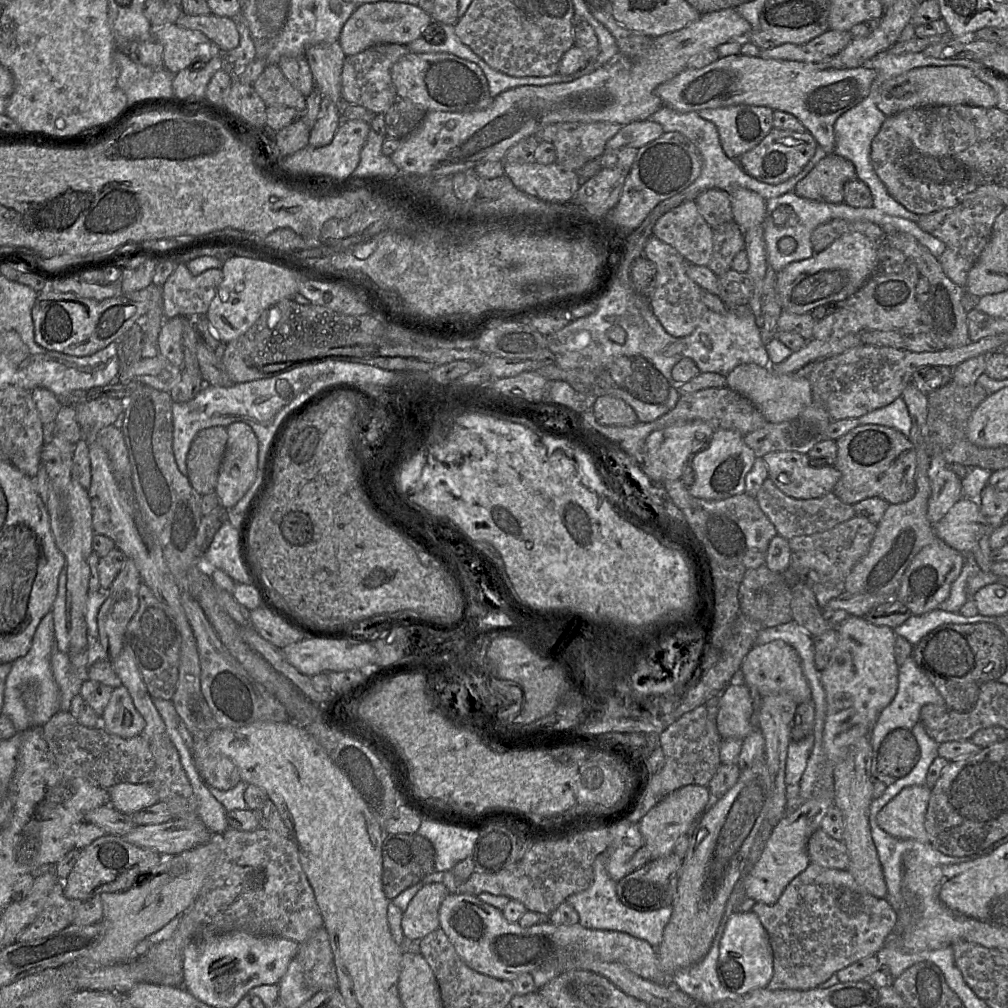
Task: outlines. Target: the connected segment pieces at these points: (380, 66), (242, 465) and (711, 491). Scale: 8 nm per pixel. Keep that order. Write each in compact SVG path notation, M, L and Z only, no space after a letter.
M379 44L356 55L346 56L342 70L342 97L345 104L367 108L375 114L385 114L398 95L391 78L393 65L410 53L407 45Z
M244 422L227 426L228 440L215 493L224 508L233 507L253 485L258 471L258 439Z
M735 430L714 431L709 442L692 461L694 483L689 493L705 500L722 500L745 492L745 478L755 461L755 454L744 442L744 435Z

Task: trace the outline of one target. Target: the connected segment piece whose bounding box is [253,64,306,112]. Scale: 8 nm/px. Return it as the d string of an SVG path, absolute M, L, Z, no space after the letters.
M277 64L266 66L253 87L267 107L285 106L301 112L306 109L306 97L292 86Z

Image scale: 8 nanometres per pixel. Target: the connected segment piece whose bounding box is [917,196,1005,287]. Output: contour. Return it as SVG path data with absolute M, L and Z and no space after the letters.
M994 196L969 197L951 208L919 215L917 225L925 232L945 244L945 251L939 257L945 274L960 287L965 287L968 273L987 246L993 224L1005 209L1000 199Z

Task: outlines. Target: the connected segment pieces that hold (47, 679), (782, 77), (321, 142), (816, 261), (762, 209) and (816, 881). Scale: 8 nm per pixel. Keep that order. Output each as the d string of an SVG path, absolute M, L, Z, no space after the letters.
M49 612L38 624L28 652L12 662L6 679L2 715L12 720L17 732L43 726L59 711L59 687L53 677L50 662L53 644L53 615Z
M739 53L719 58L701 69L686 68L674 78L660 84L656 88L656 94L662 100L664 106L681 113L735 105L766 106L773 110L790 113L806 127L818 145L827 154L831 154L834 153L835 149L835 121L869 95L876 77L875 70L866 66L851 69L816 69L805 62L765 59Z
M323 96L317 121L310 133L308 146L319 148L330 144L341 123L342 117L337 104Z
M858 232L845 233L822 252L787 265L776 276L776 293L782 311L805 314L820 305L848 299L875 270L882 242L883 240L872 240Z
M737 188L729 193L733 219L743 232L764 223L767 205L763 197L745 188Z
M809 863L785 888L774 904L755 902L751 909L767 931L773 950L773 976L769 990L809 990L818 987L837 971L878 953L895 929L897 913L886 900L869 894L847 870L837 870Z

